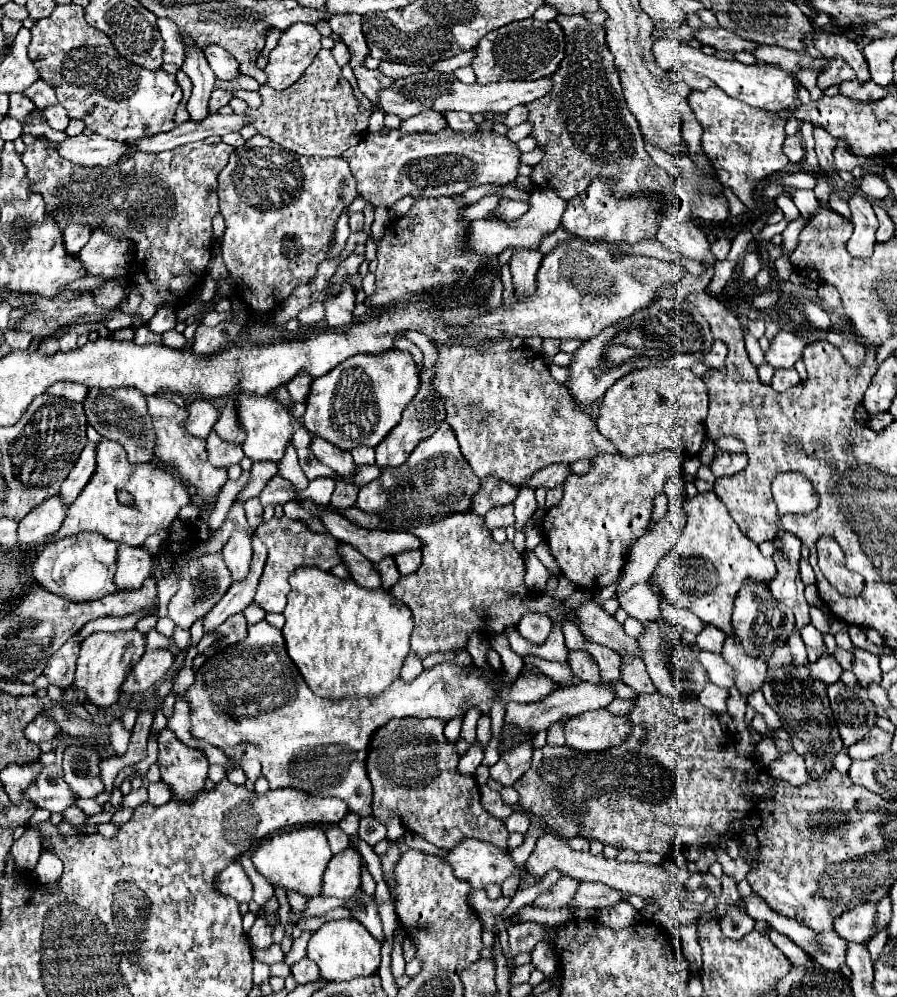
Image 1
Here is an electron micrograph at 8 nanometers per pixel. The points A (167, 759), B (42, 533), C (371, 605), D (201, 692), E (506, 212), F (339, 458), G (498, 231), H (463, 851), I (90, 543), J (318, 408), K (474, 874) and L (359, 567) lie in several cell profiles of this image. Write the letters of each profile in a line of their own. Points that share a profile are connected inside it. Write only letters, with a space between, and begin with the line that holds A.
A
B
C
D
E
F
G
H K
I
J
L

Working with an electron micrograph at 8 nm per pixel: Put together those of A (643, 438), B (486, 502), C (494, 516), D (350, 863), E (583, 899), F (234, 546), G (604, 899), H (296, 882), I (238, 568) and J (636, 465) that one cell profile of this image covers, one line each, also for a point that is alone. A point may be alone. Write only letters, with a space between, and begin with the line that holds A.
A
B
C
D
E G
F I
H
J

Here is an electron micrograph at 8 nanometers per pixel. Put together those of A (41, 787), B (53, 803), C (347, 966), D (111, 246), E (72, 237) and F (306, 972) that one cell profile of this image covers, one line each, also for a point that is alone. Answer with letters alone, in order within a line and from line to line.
A B
C
D
E
F

